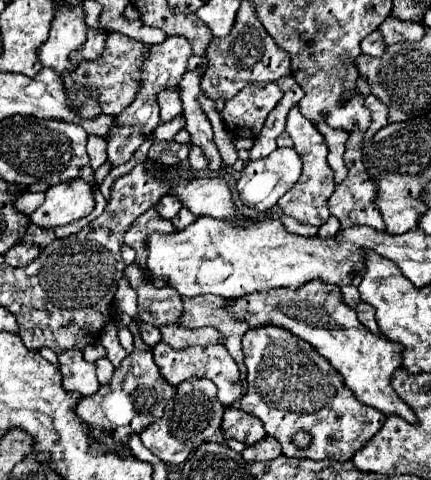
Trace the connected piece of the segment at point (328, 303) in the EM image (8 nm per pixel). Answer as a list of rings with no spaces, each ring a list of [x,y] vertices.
[[[313,280],[297,290],[275,288],[269,292],[251,292],[249,296],[231,300],[225,308],[237,320],[247,322],[249,328],[275,324],[309,342],[343,376],[345,386],[355,394],[359,402],[373,406],[383,414],[399,414],[403,420],[415,424],[413,410],[391,388],[391,374],[401,366],[403,346],[369,332],[357,320],[355,310],[343,302],[339,286],[323,284],[323,280]]]

